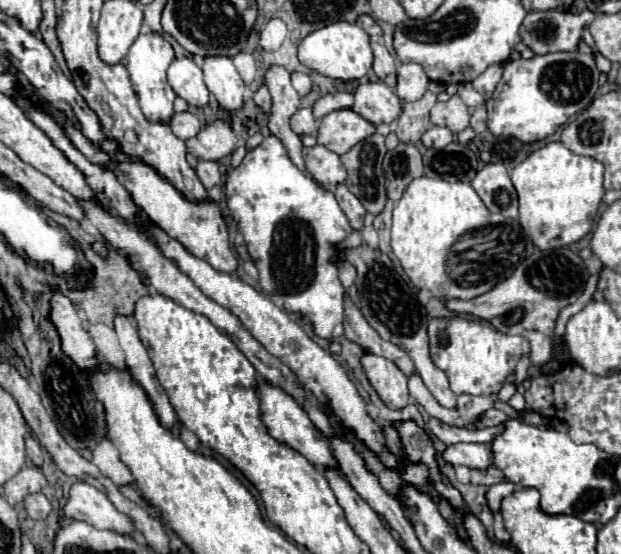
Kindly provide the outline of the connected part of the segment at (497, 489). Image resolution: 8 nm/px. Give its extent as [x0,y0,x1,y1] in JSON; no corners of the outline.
[487,482,515,512]

